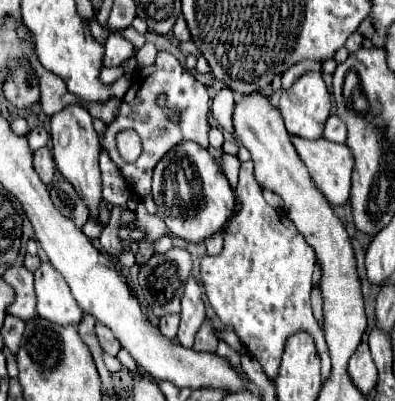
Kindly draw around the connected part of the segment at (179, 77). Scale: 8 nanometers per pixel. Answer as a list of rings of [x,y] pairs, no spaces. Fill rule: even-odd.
[[[158,53],[154,65],[144,67],[136,73],[136,77],[130,85],[130,91],[122,99],[122,107],[120,107],[116,121],[108,125],[100,143],[108,151],[110,159],[122,171],[132,193],[138,197],[146,197],[146,195],[150,195],[150,173],[152,173],[154,165],[166,155],[168,149],[178,145],[178,141],[186,141],[186,139],[196,141],[202,147],[208,147],[208,131],[210,131],[208,111],[210,111],[208,89],[198,79],[194,79],[194,75],[190,75],[170,53]],[[160,95],[166,95],[168,109],[178,109],[182,113],[180,123],[170,123],[166,119],[168,109],[160,111],[160,107],[158,107]],[[124,129],[134,129],[142,141],[142,153],[134,163],[124,161],[116,149],[116,135]]]

